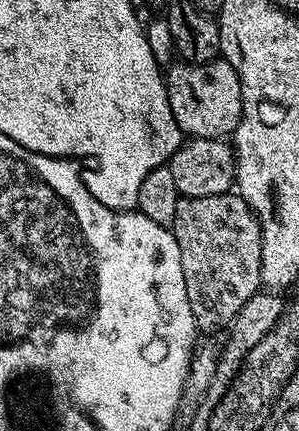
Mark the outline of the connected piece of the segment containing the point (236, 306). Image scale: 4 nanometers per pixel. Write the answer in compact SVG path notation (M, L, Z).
M239 193L181 197L171 229L182 260L184 296L190 300L197 331L231 327L236 314L261 289L263 236L259 220Z

